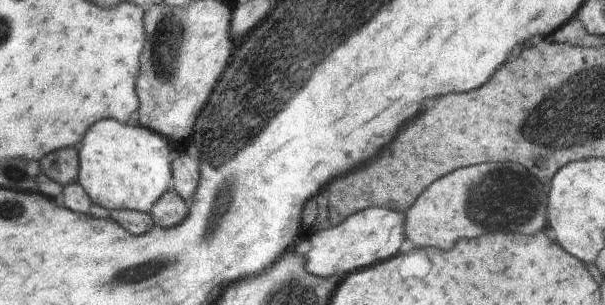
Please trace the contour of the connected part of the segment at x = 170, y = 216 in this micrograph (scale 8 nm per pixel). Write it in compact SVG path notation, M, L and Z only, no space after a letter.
M175 191L165 193L161 200L157 201L156 205L153 205L149 214L151 214L156 227L171 229L189 215L188 202Z

